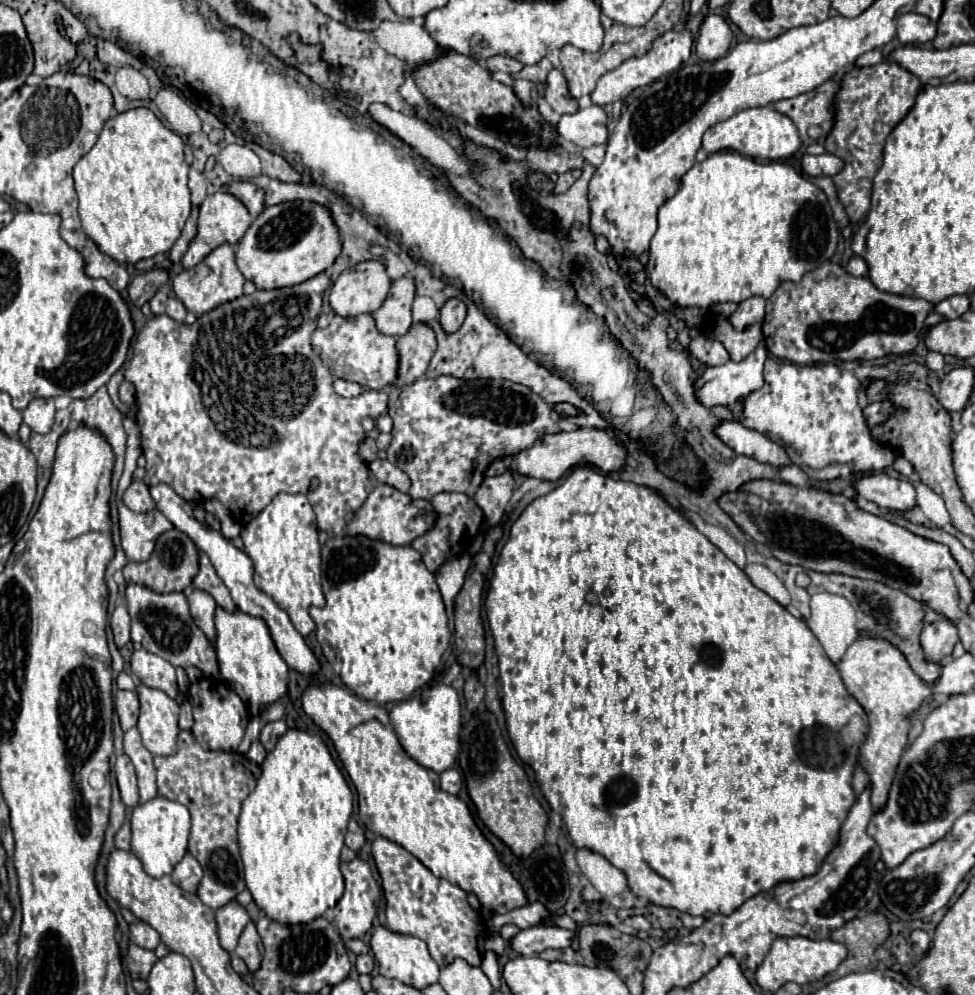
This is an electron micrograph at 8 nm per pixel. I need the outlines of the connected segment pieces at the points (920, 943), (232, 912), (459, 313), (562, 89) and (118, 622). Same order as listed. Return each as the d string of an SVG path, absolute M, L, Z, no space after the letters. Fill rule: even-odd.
M914 931L912 933L912 943L916 945L916 947L920 947L920 951L922 951L922 957L928 953L928 949L930 949L930 937L928 937L928 933L926 931Z
M236 899L216 911L218 937L220 937L220 945L224 951L232 953L236 949L238 939L240 939L248 921L250 921L250 917L248 917L246 909L242 905L238 905Z
M448 299L440 309L440 325L444 333L456 333L466 317L466 305L460 299Z
M552 69L546 77L546 89L544 89L544 97L548 101L548 105L564 115L564 113L572 113L578 109L578 101L572 99L568 95L568 87L566 87L566 79L562 75L560 69Z
M116 607L112 617L110 617L110 627L114 633L114 643L116 647L124 647L130 641L130 617L126 613L126 607Z

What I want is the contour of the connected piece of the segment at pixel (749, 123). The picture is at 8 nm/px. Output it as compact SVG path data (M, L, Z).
M774 107L744 109L736 115L732 115L730 119L710 127L702 139L702 147L706 153L732 149L732 151L738 151L748 157L772 159L772 161L782 161L782 159L790 157L792 153L796 153L800 149L800 145L802 145L802 141L800 141L800 135L798 135L798 129L794 127L794 123L786 115L778 113Z

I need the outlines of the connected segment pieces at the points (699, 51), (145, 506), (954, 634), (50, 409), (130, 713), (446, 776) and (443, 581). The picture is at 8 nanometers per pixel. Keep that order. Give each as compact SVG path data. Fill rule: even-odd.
M708 15L696 39L696 55L700 61L722 59L730 49L730 41L732 31L728 23L720 15Z
M132 481L132 485L122 495L122 501L124 501L124 505L128 509L138 511L138 513L144 513L144 511L154 509L152 497L148 495L148 487L146 487L144 481Z
M940 619L930 623L922 635L920 635L924 653L928 655L930 661L942 661L944 657L948 657L958 641L958 629L954 625L954 621L950 619Z
M34 399L22 413L24 423L36 431L46 435L52 429L54 423L54 415L56 415L56 407L54 407L54 399Z
M118 691L114 699L114 709L120 717L122 729L128 731L138 721L138 695L134 691Z
M448 769L444 773L440 773L440 785L446 793L452 793L452 795L458 795L460 787L462 787L462 781L460 781L460 773L456 769Z
M462 555L458 559L444 563L444 567L440 567L440 571L436 573L436 583L440 587L440 593L442 593L442 599L444 599L444 605L446 605L450 619L452 619L454 599L464 585L464 577L466 577L468 567L470 567L470 555Z

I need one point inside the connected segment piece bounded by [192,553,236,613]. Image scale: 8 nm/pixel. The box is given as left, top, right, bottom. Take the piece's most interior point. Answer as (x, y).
(206, 580)

